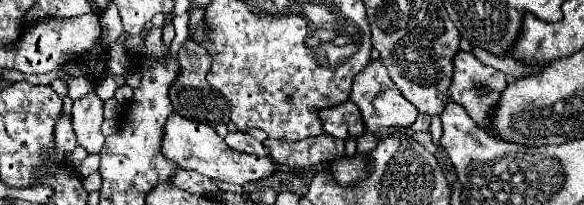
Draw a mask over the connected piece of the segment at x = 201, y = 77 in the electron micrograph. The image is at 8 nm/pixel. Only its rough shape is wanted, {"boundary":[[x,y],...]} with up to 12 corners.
{"boundary":[[195,40],[179,50],[169,88],[173,112],[229,124],[229,102],[205,78],[211,54]]}

